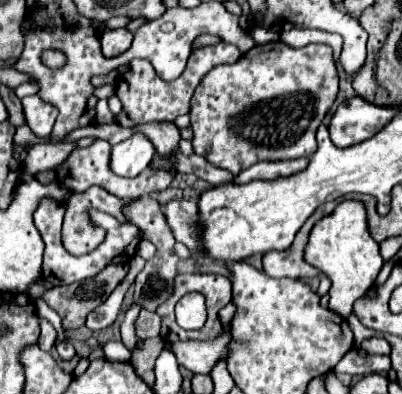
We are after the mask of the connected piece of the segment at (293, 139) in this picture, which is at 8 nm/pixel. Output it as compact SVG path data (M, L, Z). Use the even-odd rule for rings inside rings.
M278 40L254 46L234 64L214 66L198 84L189 112L190 123L196 124L192 141L194 152L232 174L242 172L260 160L310 158L316 152L316 130L336 96L338 72L332 60L332 50L326 44L290 48Z

